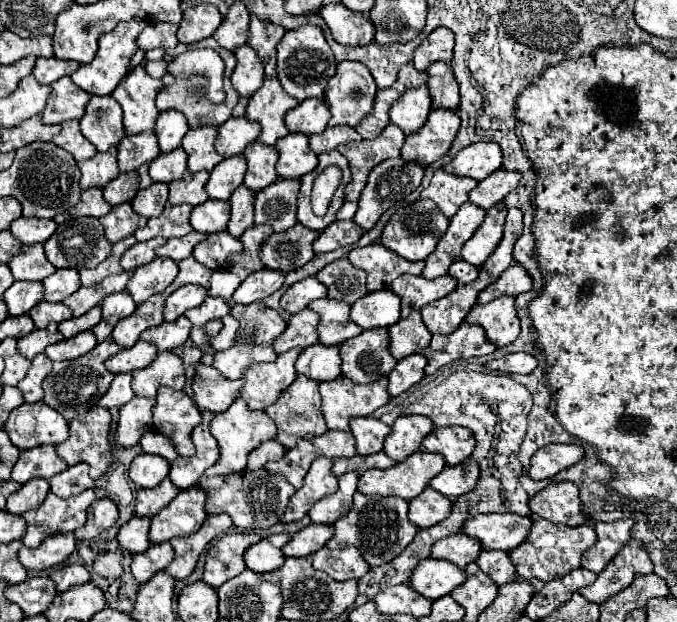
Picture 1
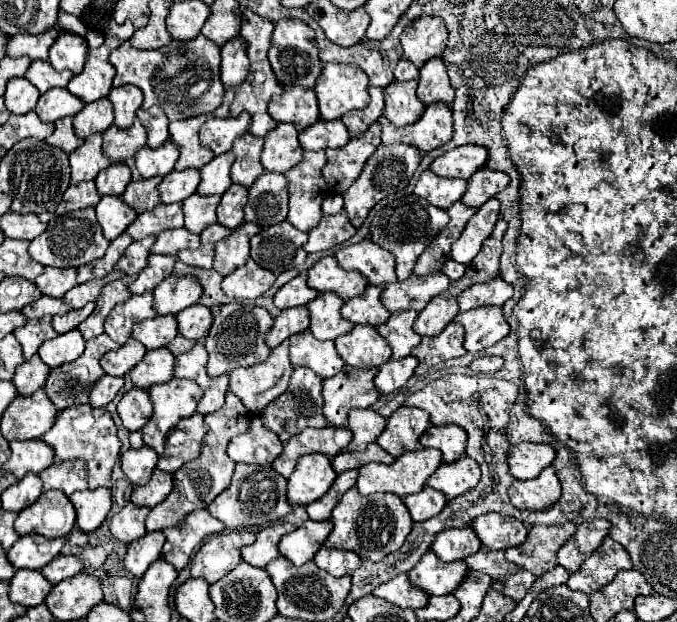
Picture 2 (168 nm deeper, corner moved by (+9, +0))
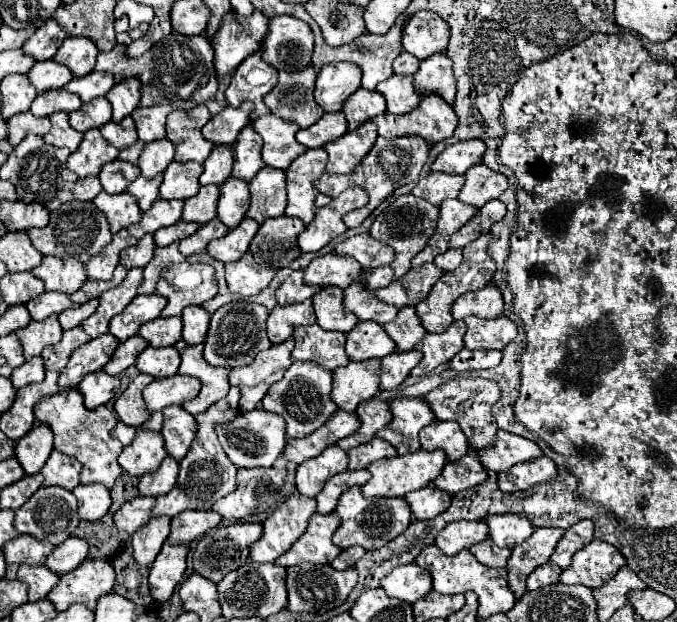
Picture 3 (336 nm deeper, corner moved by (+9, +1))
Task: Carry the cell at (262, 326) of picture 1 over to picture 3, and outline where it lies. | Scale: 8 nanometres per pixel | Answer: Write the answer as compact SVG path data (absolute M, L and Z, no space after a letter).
M233 301L219 307L211 315L211 327L205 339L205 361L213 367L229 367L229 369L253 363L253 359L263 349L271 347L267 339L267 323L265 323L267 317L269 311L263 305L249 301Z

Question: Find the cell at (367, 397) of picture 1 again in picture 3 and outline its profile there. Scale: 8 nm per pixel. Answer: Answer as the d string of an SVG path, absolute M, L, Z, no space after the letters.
M367 359L367 361L349 361L345 367L339 367L333 371L333 391L331 399L333 403L347 411L353 413L361 401L369 401L379 393L379 359Z

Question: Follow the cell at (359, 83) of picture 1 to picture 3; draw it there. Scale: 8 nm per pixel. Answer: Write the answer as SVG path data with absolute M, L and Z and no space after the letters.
M353 63L323 65L315 81L315 101L327 111L341 111L349 95L361 87L361 69Z

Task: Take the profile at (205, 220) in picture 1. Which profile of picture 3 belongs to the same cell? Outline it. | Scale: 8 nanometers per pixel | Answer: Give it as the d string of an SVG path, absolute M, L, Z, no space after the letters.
M207 185L201 187L195 197L189 197L183 207L183 221L193 221L199 225L209 223L215 219L215 207L219 199L219 187L217 185Z

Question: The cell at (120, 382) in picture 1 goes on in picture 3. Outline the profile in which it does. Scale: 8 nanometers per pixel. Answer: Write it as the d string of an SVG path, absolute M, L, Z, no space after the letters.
M97 371L87 375L79 383L79 391L85 399L87 409L95 409L99 405L105 405L119 393L119 379L107 375L105 371Z

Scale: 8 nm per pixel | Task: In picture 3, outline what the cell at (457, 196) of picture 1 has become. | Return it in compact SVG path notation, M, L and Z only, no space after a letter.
M429 173L411 191L415 197L423 197L433 205L441 205L449 197L457 197L465 179L449 173Z

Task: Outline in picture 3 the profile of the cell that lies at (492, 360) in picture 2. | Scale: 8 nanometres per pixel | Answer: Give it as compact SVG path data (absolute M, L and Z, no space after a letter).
M459 351L451 361L449 367L455 371L479 371L479 369L491 369L501 363L501 351Z

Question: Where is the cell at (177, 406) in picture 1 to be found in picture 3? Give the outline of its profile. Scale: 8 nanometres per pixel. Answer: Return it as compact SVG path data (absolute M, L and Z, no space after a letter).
M173 375L169 379L155 379L143 391L143 399L151 417L141 427L145 431L161 431L163 427L163 409L171 405L183 405L189 399L195 399L201 391L201 383L195 377Z

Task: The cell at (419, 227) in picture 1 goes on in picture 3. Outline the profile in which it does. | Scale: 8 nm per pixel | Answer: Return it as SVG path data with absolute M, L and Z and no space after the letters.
M411 193L397 197L385 211L381 211L375 217L369 235L395 249L395 261L391 263L395 279L401 279L411 269L411 259L421 251L421 247L425 247L427 239L431 239L433 231L437 229L437 219L439 219L439 207Z

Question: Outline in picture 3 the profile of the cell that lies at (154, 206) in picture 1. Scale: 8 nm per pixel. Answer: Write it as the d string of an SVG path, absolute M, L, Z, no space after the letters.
M139 175L131 185L129 185L129 193L137 199L137 205L141 211L147 211L155 199L159 199L159 185L161 185L163 175L155 175L153 179L147 179L143 175Z

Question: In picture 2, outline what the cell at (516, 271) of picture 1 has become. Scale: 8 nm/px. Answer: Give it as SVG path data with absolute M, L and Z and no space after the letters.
M497 276L491 282L477 284L461 292L457 296L457 304L461 312L481 308L481 306L503 306L511 298L511 294L513 294L513 288L509 288L509 284L505 284L501 276Z

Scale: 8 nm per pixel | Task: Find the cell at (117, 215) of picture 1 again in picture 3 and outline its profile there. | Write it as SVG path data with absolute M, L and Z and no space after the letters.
M101 191L93 203L97 205L97 209L101 213L105 213L111 233L117 233L133 223L139 223L141 219L141 209L137 207L137 201L133 199L133 195L125 193L117 193L117 195L109 195L105 191Z

